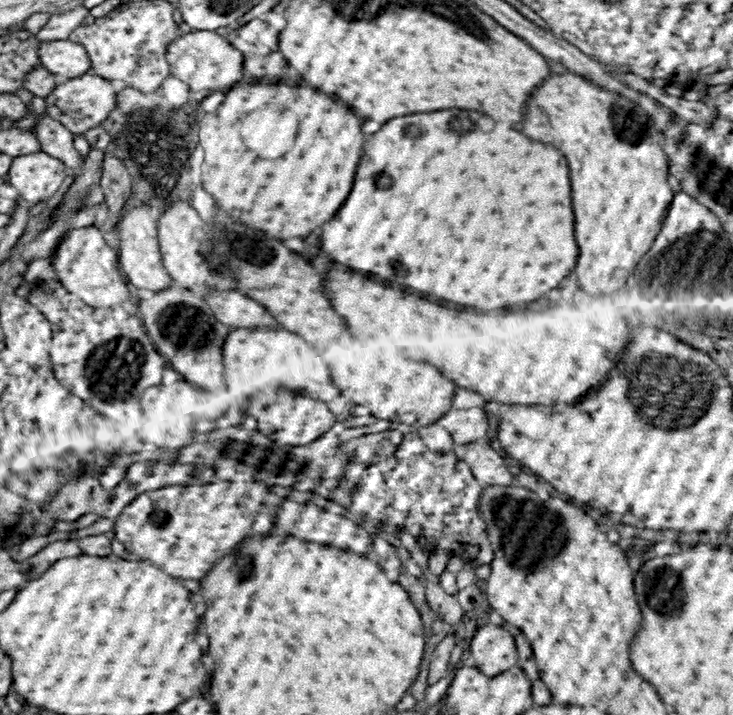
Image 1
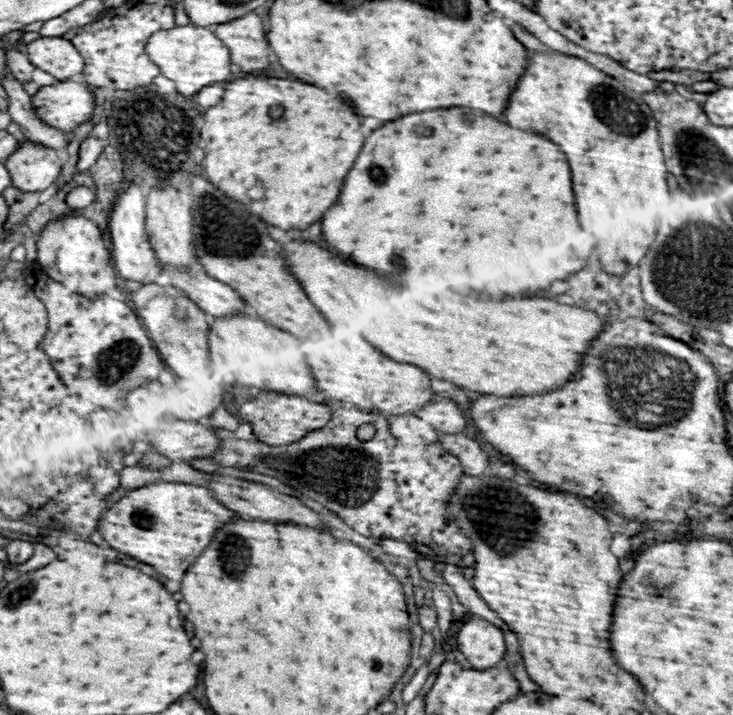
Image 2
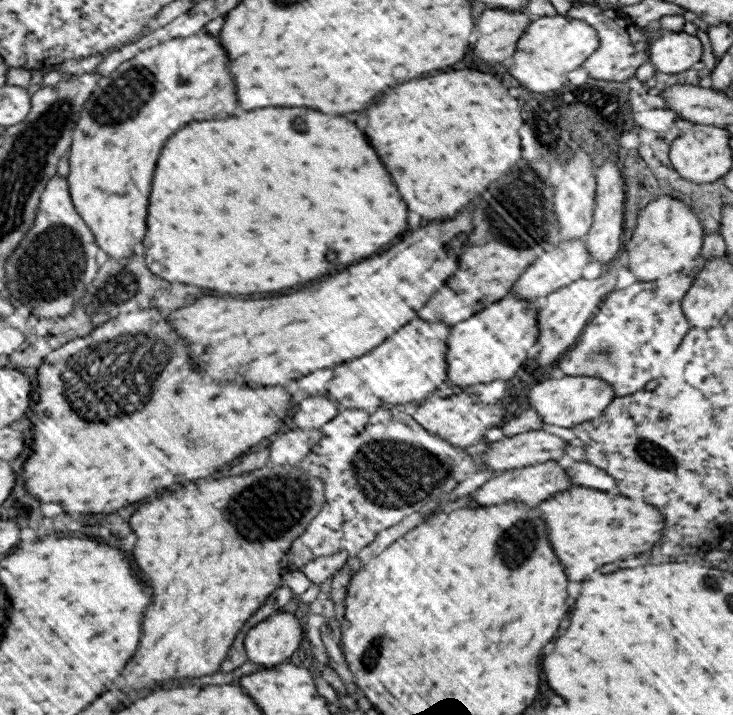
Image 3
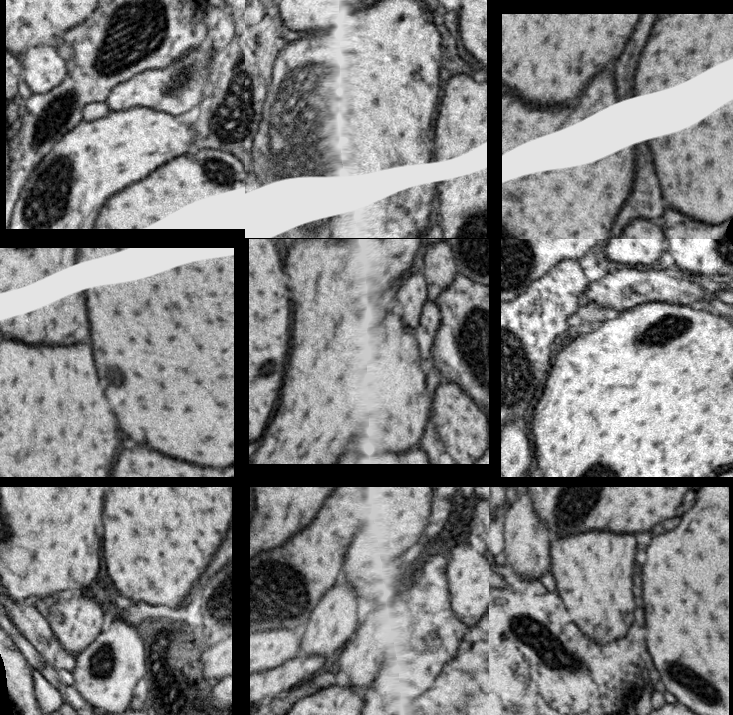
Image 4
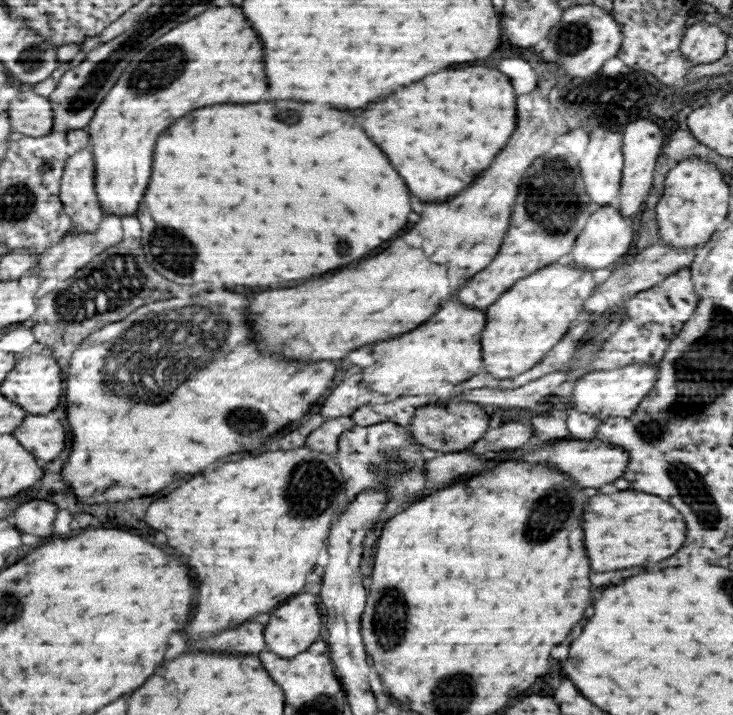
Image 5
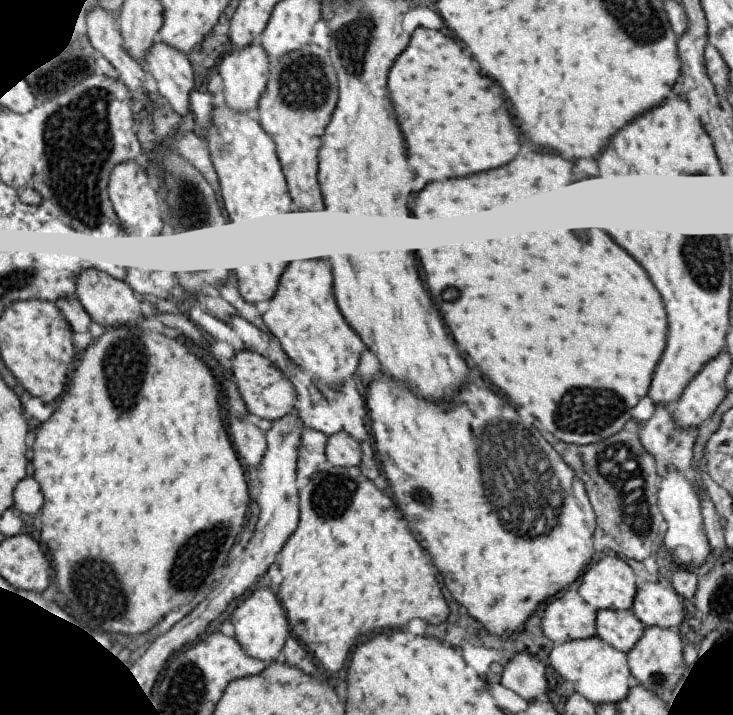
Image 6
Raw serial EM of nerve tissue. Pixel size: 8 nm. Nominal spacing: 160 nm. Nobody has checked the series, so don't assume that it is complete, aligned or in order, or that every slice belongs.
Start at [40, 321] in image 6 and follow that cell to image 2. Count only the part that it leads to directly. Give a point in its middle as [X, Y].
[169, 525]

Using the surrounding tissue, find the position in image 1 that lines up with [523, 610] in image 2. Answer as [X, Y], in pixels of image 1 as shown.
[526, 611]

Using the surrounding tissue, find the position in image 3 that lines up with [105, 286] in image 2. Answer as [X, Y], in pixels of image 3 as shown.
[621, 283]

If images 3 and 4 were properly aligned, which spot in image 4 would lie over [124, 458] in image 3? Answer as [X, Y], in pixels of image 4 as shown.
[396, 75]

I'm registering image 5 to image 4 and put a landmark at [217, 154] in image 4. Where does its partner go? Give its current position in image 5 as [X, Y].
[152, 258]

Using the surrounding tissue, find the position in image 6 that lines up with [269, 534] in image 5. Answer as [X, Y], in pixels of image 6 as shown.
[339, 575]

